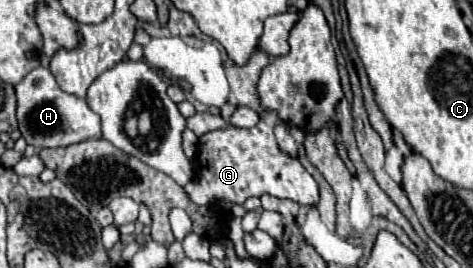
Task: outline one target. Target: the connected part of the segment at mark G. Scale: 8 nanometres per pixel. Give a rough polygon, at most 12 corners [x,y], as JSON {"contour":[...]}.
{"contour":[[264,119],[204,133],[196,205],[262,195],[320,201],[318,183],[276,147]]}

